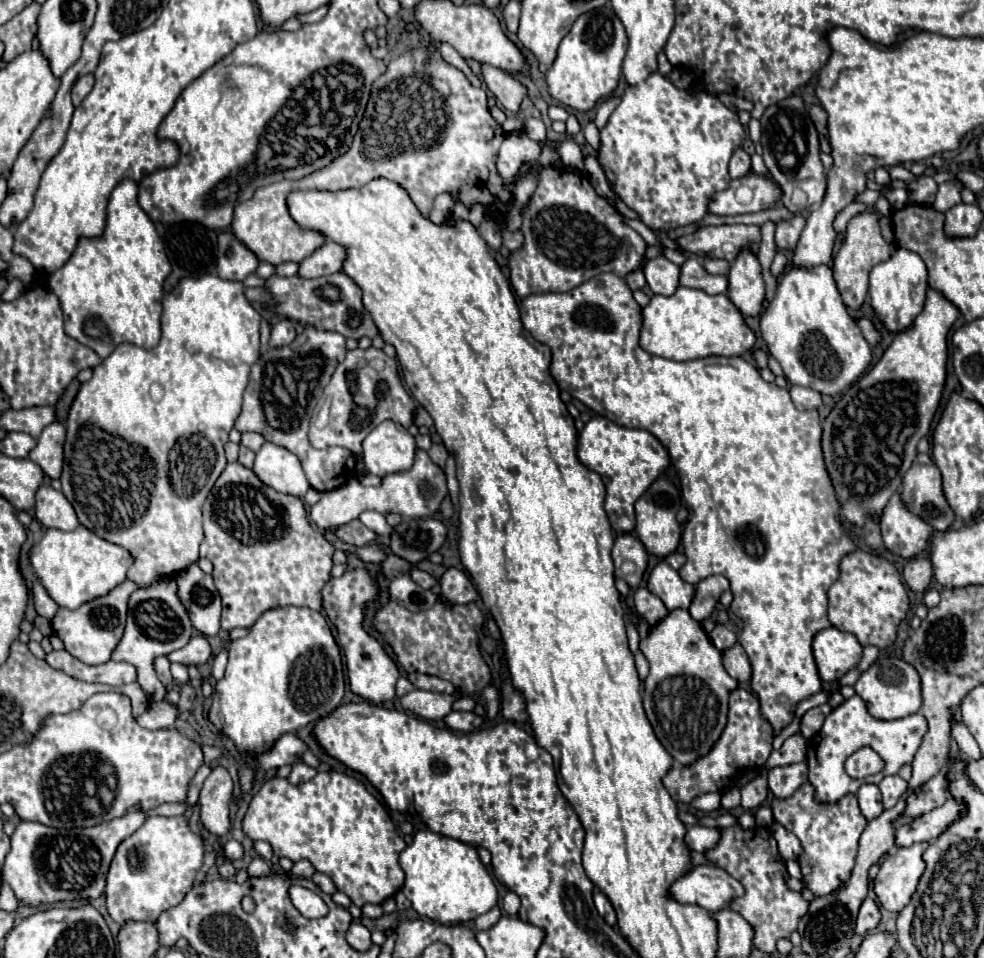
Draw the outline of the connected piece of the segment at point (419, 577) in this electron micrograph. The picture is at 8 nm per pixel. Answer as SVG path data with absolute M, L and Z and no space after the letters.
M412 570L412 572L410 572L410 576L412 576L412 580L416 580L416 584L420 584L420 586L422 586L422 588L426 588L426 590L430 590L430 588L436 584L436 578L432 578L428 572Z

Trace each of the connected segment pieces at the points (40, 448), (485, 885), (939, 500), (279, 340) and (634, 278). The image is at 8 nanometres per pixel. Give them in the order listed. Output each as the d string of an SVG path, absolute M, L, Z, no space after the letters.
M52 422L48 424L40 438L36 440L36 446L30 450L28 458L38 464L46 476L50 476L52 480L60 478L62 472L62 446L64 446L64 436L66 436L66 428L60 422Z
M420 830L414 842L400 852L400 868L406 874L404 896L412 902L412 908L440 924L462 924L488 912L498 902L496 886L478 858L474 846L460 840L436 834L432 830Z
M912 464L902 480L902 498L912 512L936 530L948 530L956 520L942 492L940 470L934 464Z
M280 320L272 326L272 332L270 332L270 346L278 348L278 346L288 346L292 344L296 338L296 328L294 328L294 322L292 320Z
M636 270L632 274L626 276L626 282L632 290L644 290L646 288L646 278L644 278L644 272L642 270Z

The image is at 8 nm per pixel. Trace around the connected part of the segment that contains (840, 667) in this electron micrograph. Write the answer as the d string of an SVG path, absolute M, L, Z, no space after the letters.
M838 628L820 630L814 636L814 658L824 682L836 682L862 660L862 646L850 632Z

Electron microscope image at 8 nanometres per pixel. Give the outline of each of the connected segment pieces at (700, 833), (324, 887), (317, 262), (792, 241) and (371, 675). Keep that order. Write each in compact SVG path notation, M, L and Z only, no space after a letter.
M692 826L686 836L684 842L690 850L696 852L706 852L708 848L712 848L716 844L716 840L720 838L720 830L718 828L702 828L702 826Z
M316 872L316 874L312 876L312 880L314 880L314 884L316 884L324 894L334 894L334 892L336 892L336 886L332 884L332 880L330 880L326 874Z
M324 242L320 248L314 250L306 260L300 262L298 276L300 278L322 278L328 274L334 274L342 268L344 260L344 248L332 242Z
M796 214L794 218L780 220L780 222L776 224L776 236L774 236L776 248L794 252L794 248L796 248L796 244L798 244L798 238L800 238L800 232L802 232L804 224L806 224L806 220L804 220L802 216L798 216L798 214Z
M354 568L352 572L344 572L340 578L330 578L322 588L324 612L336 626L338 640L346 656L350 690L372 704L392 700L396 696L396 680L400 676L398 666L386 654L384 646L364 630L366 604L376 602L378 596L380 596L380 586L376 584L376 578L366 568Z

